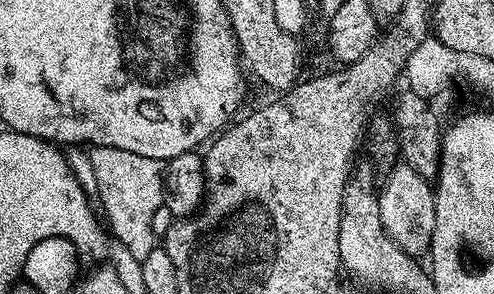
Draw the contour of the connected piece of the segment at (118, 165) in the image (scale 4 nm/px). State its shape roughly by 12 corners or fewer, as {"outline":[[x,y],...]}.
{"outline":[[94,145],[95,193],[133,259],[157,247],[163,165]]}

